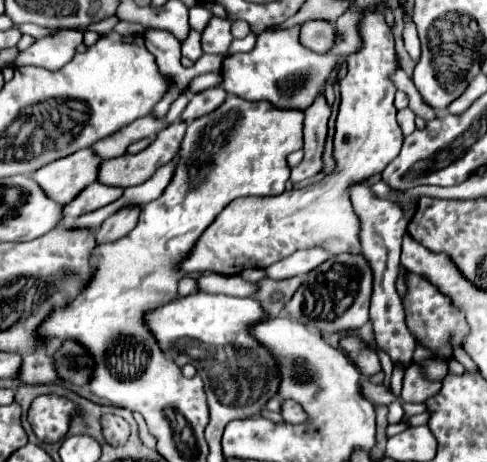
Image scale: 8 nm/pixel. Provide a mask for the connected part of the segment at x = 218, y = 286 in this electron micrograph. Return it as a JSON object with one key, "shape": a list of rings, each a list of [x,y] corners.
{"shape":[[[202,274],[198,280],[198,290],[208,294],[232,294],[232,296],[252,296],[256,286],[244,282],[240,276],[220,276],[220,274]]]}

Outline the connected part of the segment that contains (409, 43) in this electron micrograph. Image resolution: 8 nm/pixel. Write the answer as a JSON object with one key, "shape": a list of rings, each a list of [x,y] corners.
{"shape":[[[404,16],[404,46],[406,46],[406,52],[410,54],[410,58],[416,62],[420,58],[420,40],[416,36],[416,28],[414,28],[412,20],[406,16]]]}

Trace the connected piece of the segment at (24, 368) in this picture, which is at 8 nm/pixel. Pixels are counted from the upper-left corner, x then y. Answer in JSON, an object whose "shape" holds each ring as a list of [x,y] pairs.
{"shape":[[[38,350],[34,354],[24,356],[18,380],[24,384],[48,384],[48,382],[56,382],[60,378],[54,370],[52,356],[46,354],[44,350]]]}

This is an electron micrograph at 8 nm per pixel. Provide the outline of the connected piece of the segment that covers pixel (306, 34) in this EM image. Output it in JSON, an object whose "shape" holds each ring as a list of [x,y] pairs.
{"shape":[[[312,20],[312,22],[304,22],[302,30],[300,30],[300,42],[314,50],[314,52],[328,52],[334,46],[334,38],[336,38],[336,28],[334,22],[324,22],[324,20]]]}

